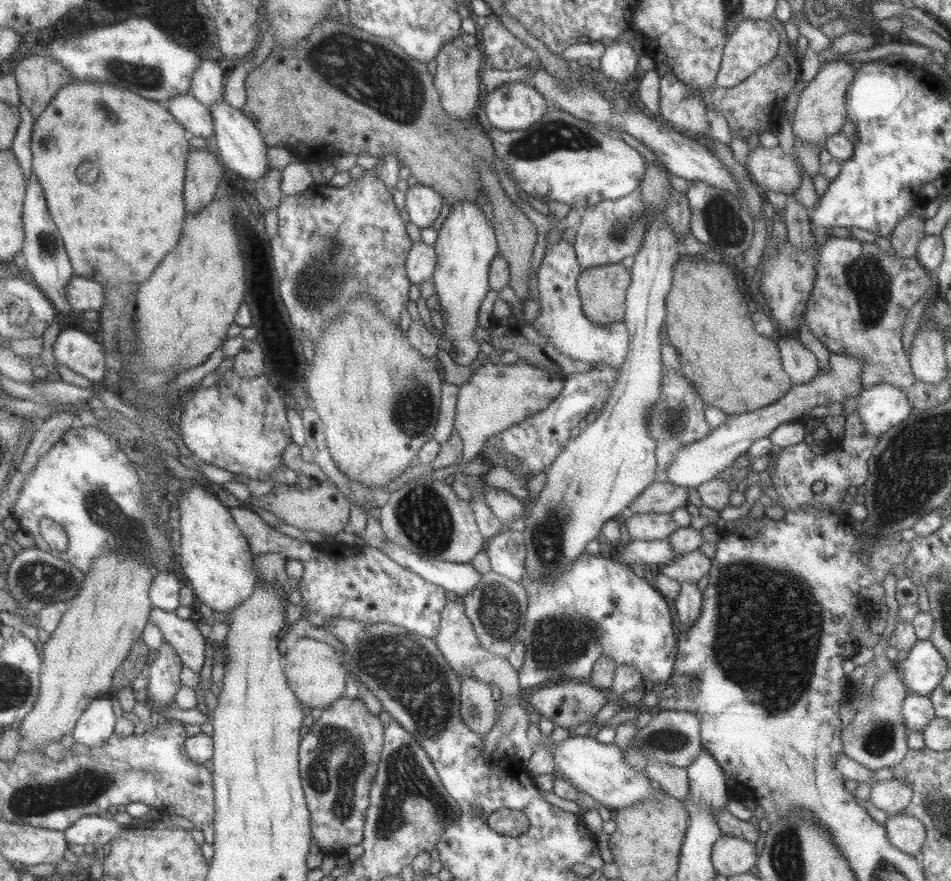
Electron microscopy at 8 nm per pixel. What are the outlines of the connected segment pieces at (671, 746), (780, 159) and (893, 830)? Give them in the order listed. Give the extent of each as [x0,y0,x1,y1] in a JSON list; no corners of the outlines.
[[621,709,703,772],[745,145,801,195],[883,812,926,856]]

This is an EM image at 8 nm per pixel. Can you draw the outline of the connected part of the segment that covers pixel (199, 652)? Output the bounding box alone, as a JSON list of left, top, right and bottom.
[148,607,205,673]

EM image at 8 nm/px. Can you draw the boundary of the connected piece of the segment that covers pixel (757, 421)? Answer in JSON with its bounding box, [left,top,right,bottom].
[665,352,862,487]

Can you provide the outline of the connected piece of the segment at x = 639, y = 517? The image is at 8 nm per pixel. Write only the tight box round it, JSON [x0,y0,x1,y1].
[625,513,678,540]

